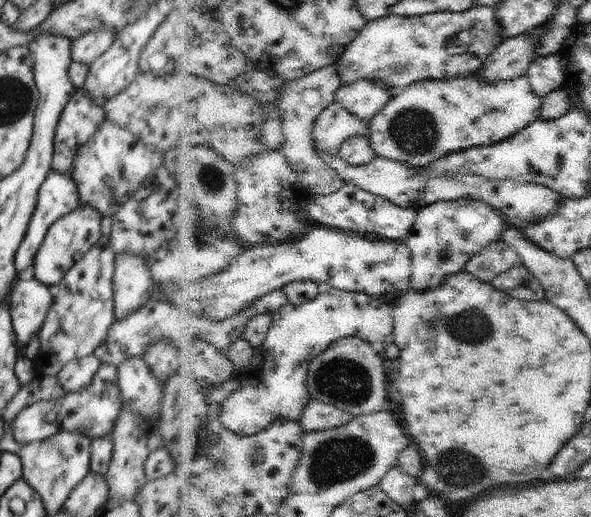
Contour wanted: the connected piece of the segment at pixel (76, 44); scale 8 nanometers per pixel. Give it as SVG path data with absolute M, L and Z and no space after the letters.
M110 27L87 32L72 41L72 60L79 63L93 63L104 54L114 42L114 32Z

